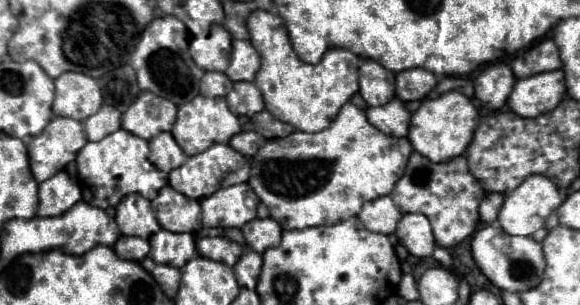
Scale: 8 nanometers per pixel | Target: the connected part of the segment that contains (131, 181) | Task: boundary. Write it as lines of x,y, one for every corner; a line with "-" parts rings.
119,129
105,139
97,143
87,143
79,153
77,153
77,169
79,169
79,179
85,187
89,187
95,193
93,203
97,207
115,207
125,195
129,193
139,193
147,199
155,199
159,189
167,183
167,175
155,169
149,159
149,143
125,129

